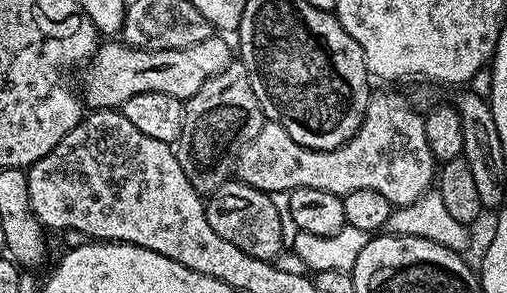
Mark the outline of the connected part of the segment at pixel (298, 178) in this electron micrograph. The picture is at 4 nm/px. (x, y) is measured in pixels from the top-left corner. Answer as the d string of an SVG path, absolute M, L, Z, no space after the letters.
M381 93L370 96L359 131L338 149L303 147L283 131L278 121L266 120L259 135L237 156L235 177L270 195L285 195L303 187L331 191L339 198L351 191L379 191L396 207L415 203L415 199L430 192L435 181L435 162L431 147L427 147L424 116L397 101L395 94Z

